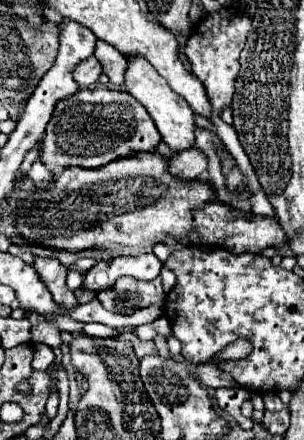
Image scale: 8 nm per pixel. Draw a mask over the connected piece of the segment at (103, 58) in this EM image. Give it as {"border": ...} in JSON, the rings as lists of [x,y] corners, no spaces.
{"border":[[[98,41],[94,57],[98,57],[98,61],[104,67],[104,73],[110,77],[110,81],[114,85],[124,83],[124,73],[128,69],[128,61],[122,57],[122,53],[118,53],[112,45],[106,45],[106,41]]]}

